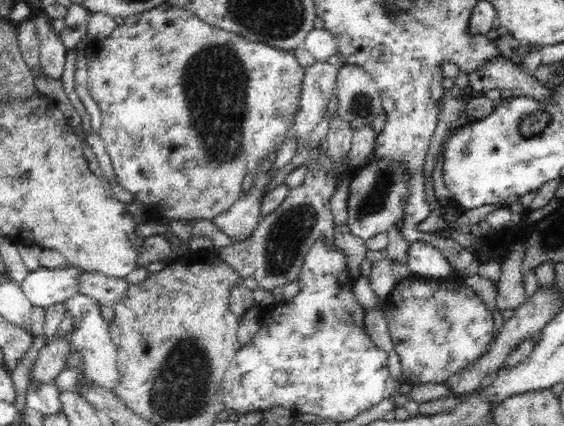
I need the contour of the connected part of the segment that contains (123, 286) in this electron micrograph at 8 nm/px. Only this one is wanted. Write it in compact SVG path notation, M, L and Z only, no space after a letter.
M82 271L80 293L90 296L100 306L114 307L126 295L129 282L126 278L110 277L96 271Z

